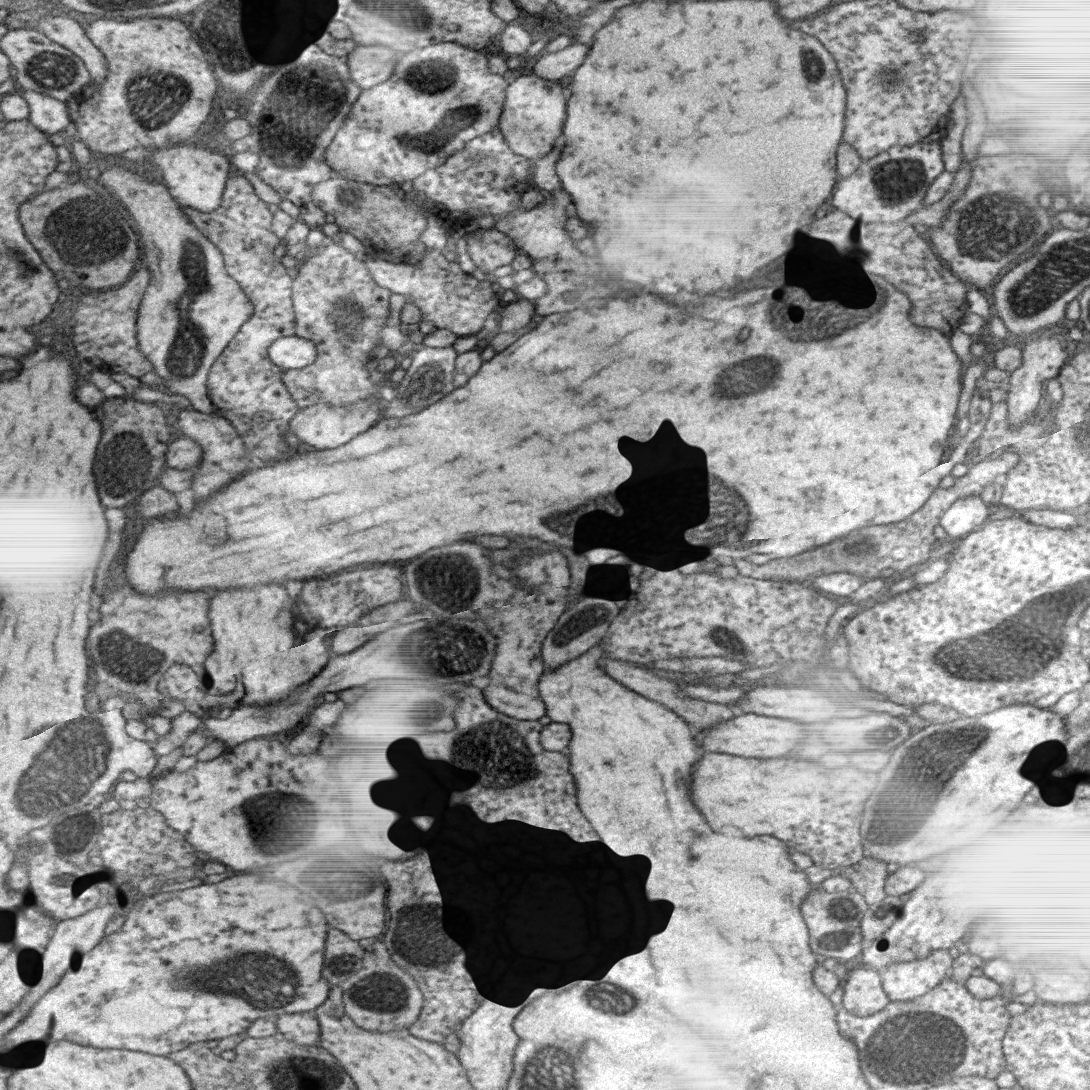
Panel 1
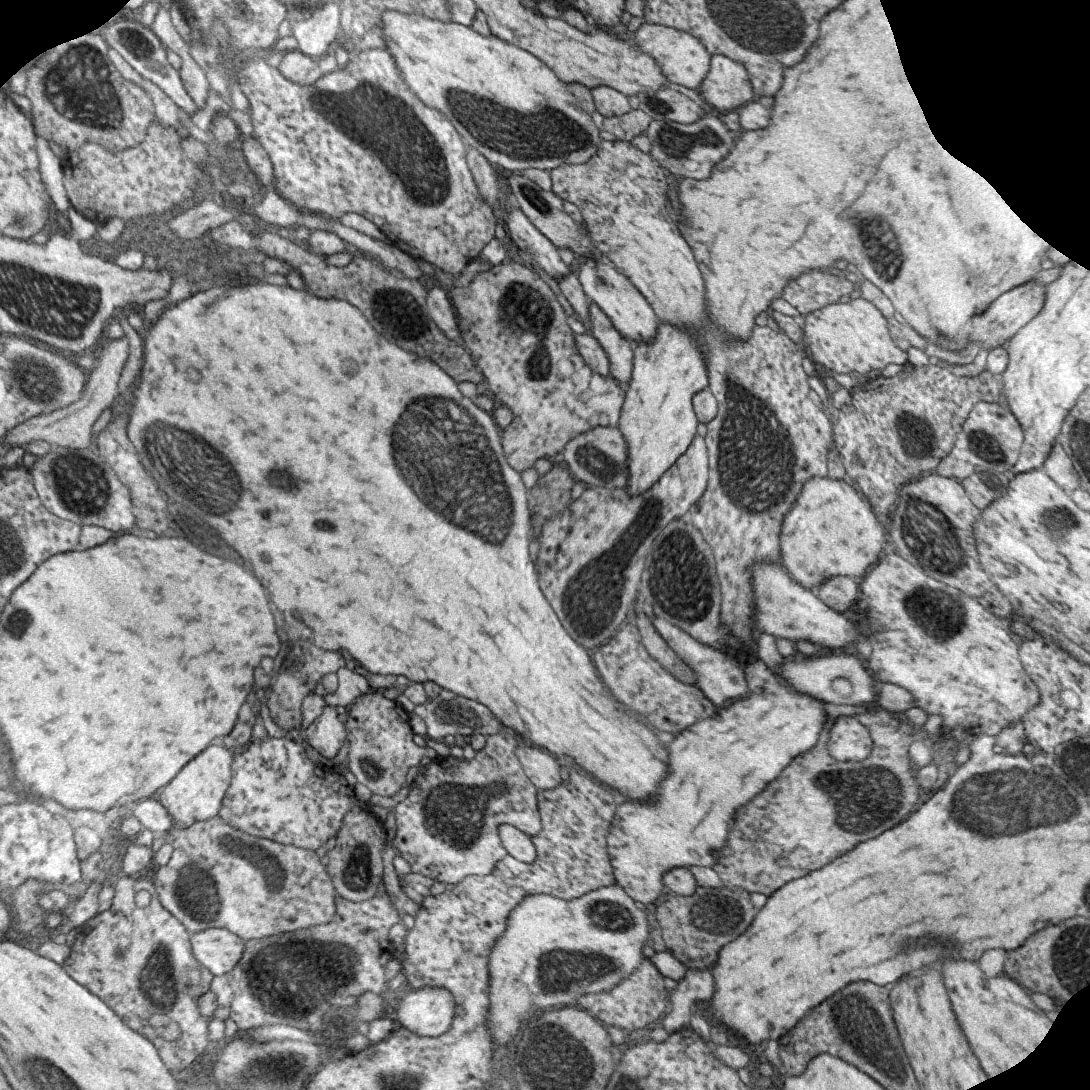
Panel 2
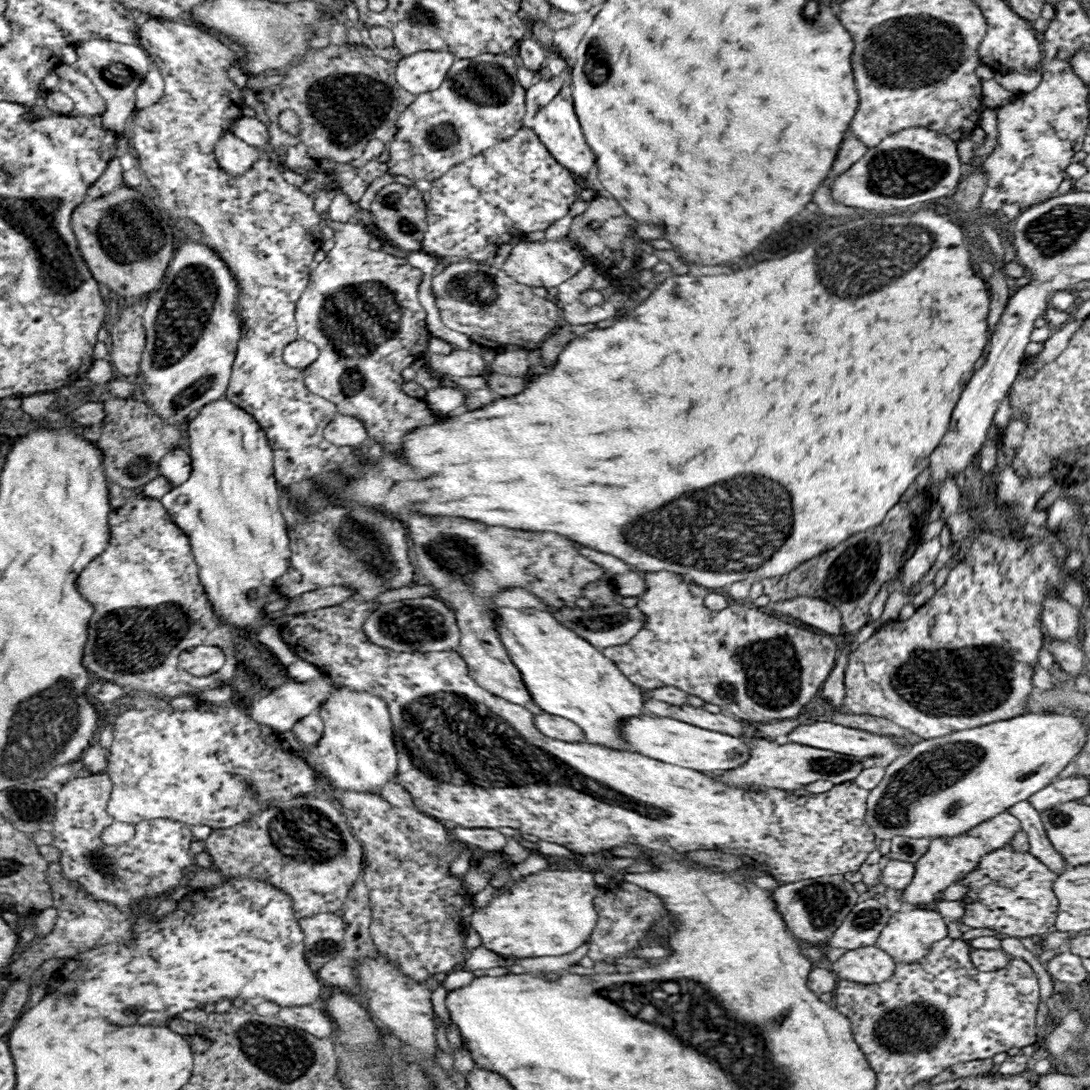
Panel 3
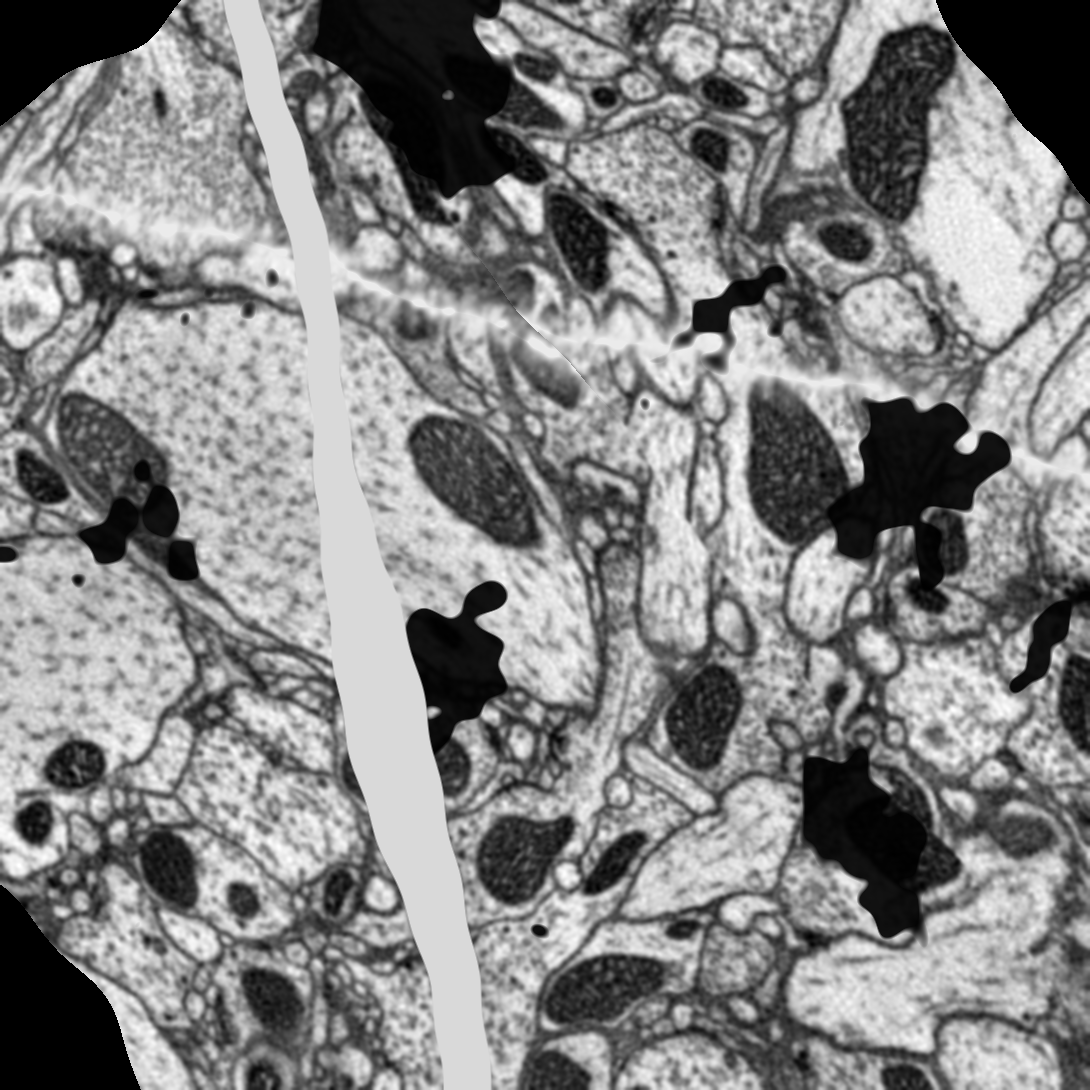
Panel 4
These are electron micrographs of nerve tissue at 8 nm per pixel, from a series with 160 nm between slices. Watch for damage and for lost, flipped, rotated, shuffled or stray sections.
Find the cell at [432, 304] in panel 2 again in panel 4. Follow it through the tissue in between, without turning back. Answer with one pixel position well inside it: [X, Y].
[469, 344]

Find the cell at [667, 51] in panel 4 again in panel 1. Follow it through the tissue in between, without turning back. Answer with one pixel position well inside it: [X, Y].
[906, 981]

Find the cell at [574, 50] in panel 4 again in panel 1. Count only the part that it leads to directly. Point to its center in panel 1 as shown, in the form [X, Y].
[939, 911]

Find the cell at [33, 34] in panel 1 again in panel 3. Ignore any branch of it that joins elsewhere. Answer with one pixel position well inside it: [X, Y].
[116, 70]

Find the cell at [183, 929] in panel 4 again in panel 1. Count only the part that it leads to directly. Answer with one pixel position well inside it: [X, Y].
[369, 65]

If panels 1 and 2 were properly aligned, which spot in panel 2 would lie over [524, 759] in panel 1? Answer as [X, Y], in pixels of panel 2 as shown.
[737, 423]

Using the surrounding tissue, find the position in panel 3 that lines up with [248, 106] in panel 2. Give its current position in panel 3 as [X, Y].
[1066, 553]

